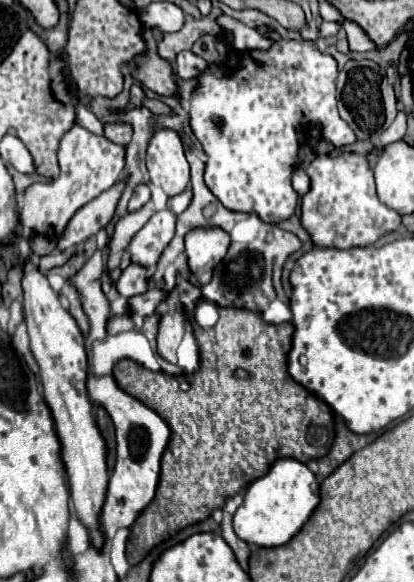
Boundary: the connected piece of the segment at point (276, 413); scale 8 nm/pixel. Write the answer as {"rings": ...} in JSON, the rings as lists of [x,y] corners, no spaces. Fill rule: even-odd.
{"rings":[[[220,309],[220,319],[214,327],[202,329],[194,327],[194,335],[200,343],[202,365],[196,373],[188,375],[190,391],[180,391],[180,377],[156,373],[144,369],[140,363],[122,359],[114,365],[114,379],[120,389],[140,399],[146,407],[156,411],[168,427],[172,427],[172,439],[168,451],[162,459],[162,473],[156,491],[156,499],[142,511],[136,523],[130,529],[130,543],[136,551],[128,551],[130,565],[140,563],[152,547],[176,535],[180,529],[208,519],[216,509],[224,509],[226,501],[246,489],[252,481],[266,475],[274,461],[282,457],[292,457],[300,463],[320,459],[328,455],[334,441],[334,413],[332,409],[318,399],[312,391],[296,383],[288,373],[288,351],[292,347],[294,325],[280,323],[270,325],[262,315],[248,309]],[[236,369],[248,373],[246,379],[238,379]]]}

